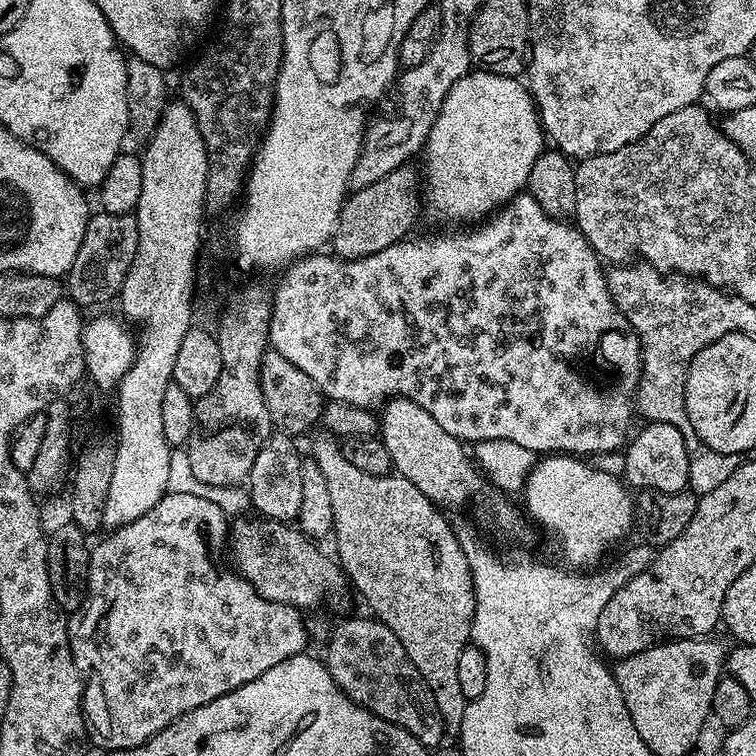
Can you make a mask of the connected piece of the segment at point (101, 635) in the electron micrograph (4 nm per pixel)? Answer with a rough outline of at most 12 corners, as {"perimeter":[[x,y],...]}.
{"perimeter":[[168,492],[68,616],[93,745],[145,744],[307,649]]}

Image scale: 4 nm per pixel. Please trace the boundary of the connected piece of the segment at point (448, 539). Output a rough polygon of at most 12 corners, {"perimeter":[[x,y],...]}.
{"perimeter":[[320,434],[335,559],[459,733],[472,568],[447,515]]}

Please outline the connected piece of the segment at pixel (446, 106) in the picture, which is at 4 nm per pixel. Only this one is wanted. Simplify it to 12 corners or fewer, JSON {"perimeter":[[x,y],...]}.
{"perimeter":[[470,70],[423,146],[423,203],[483,221],[546,133],[517,77]]}

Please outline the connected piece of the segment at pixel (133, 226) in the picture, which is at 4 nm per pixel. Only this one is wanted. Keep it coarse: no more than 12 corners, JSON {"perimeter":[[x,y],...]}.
{"perimeter":[[132,214],[89,215],[66,277],[73,304],[120,295],[138,250]]}

